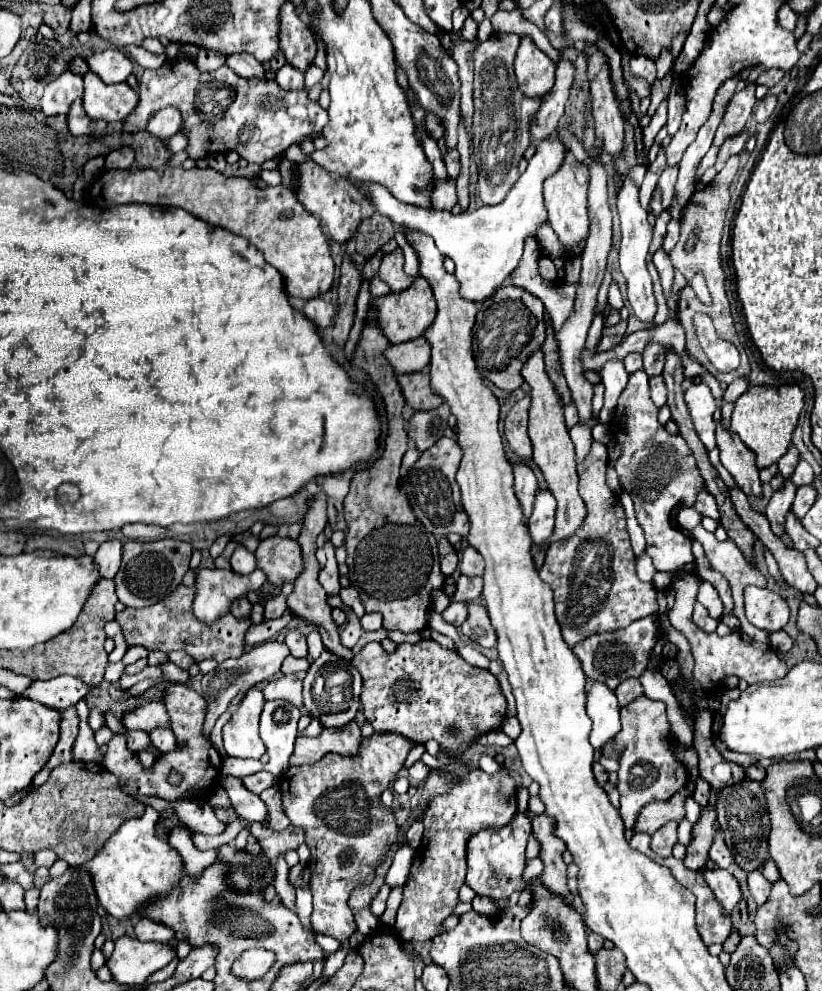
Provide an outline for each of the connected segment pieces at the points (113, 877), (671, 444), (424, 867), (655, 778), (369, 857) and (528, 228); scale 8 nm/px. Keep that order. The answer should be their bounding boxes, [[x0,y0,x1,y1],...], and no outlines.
[[75,807,183,919],[611,371,705,571],[395,769,515,941],[603,695,687,831],[279,733,415,941],[361,133,565,303]]

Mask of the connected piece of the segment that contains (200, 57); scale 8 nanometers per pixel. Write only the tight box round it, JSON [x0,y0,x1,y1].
[195,49,227,71]

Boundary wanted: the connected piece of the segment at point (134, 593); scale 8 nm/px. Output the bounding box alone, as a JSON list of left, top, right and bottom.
[115,539,191,607]

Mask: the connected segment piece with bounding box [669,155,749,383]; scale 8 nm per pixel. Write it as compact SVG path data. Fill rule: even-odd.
M731 157L723 171L701 191L697 191L691 199L691 203L683 209L683 217L681 217L681 237L679 237L679 243L675 245L675 249L669 253L671 261L673 261L673 267L679 269L685 279L693 279L693 275L697 273L703 273L705 277L705 283L709 287L709 293L713 297L713 303L711 305L703 305L695 291L691 289L691 285L685 285L679 293L679 303L677 303L677 317L685 329L685 335L687 335L687 353L691 357L695 357L711 375L715 375L719 381L725 381L725 383L731 383L735 381L737 377L747 377L749 375L749 363L747 363L747 355L745 355L745 349L743 345L739 343L737 335L735 335L735 327L733 327L733 319L731 319L731 309L729 309L729 301L727 301L727 295L725 295L725 275L723 275L723 267L721 267L721 259L719 259L719 241L721 241L721 231L723 231L723 221L725 221L725 213L727 213L727 207L729 207L729 185L737 173L737 165L739 165L739 157ZM693 231L697 231L697 243L691 251L685 251L685 237L689 237ZM695 313L707 313L717 329L717 335L729 343L733 343L739 351L741 351L741 365L731 371L731 373L719 373L715 367L711 367L709 359L705 359L705 353L703 349L699 347L699 341L695 337L695 329L693 329L693 315Z

